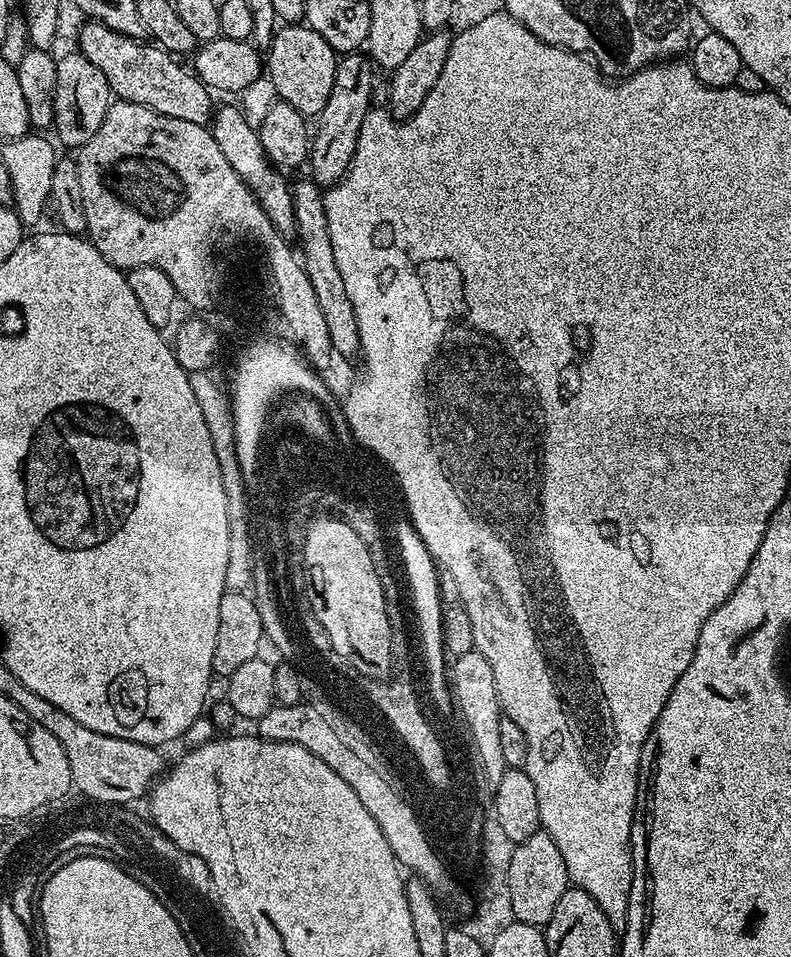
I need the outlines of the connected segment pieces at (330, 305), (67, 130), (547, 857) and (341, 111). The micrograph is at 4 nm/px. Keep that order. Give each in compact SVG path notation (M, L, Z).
M305 178L300 185L297 183L293 187L292 205L296 219L294 236L300 239L299 251L302 253L304 270L310 278L310 286L314 288L314 298L318 298L322 318L326 318L326 330L330 330L333 353L337 357L359 357L362 349L358 322L350 294L346 294L346 282L342 282L342 274L338 274L338 262L334 262L334 246L330 246L330 226L324 209L324 198L325 193L311 179Z
M75 54L56 61L57 90L53 100L53 125L56 136L68 148L79 150L87 146L98 134L108 113L110 89L102 70L87 60L83 54Z
M541 830L530 834L530 838L513 847L507 898L511 915L519 923L547 925L554 914L554 906L558 906L558 898L562 898L569 887L566 862L562 862L562 854L558 846L554 846L554 838L550 838L548 832Z
M344 54L336 61L334 90L330 94L330 102L320 112L320 125L317 128L315 125L314 135L310 140L310 176L321 189L328 190L339 184L352 165L362 122L374 104L372 72L374 73L373 65L364 54Z

